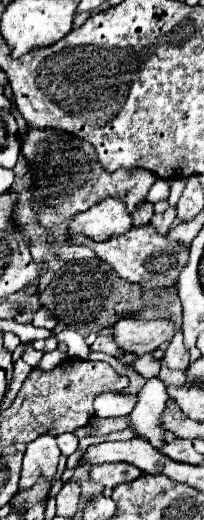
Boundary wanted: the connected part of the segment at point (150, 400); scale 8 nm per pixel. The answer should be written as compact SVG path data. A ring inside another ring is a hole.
M151 378L137 394L137 404L135 404L133 412L127 414L129 428L135 434L151 440L153 448L161 448L165 444L167 430L163 428L161 418L167 408L167 400L169 400L169 396L167 396L165 384L157 378Z

